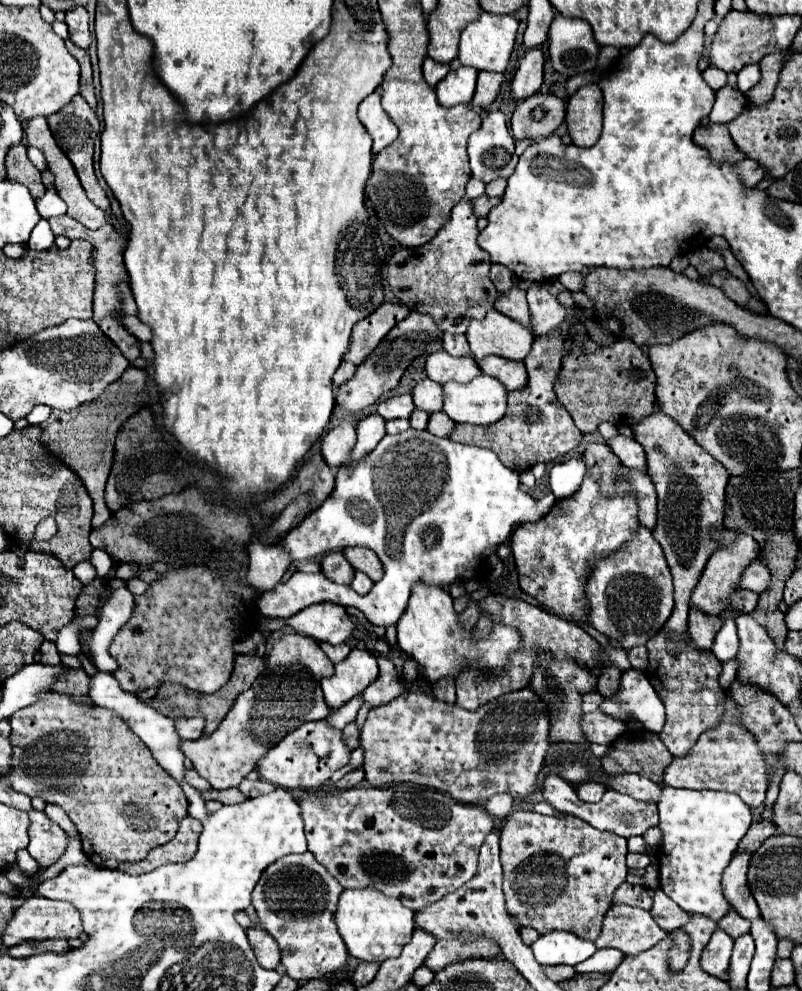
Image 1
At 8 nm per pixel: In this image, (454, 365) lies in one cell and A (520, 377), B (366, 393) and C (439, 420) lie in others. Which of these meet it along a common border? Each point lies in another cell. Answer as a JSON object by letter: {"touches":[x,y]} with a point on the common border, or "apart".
{"A":{"touches":[478,366]},"B":{"touches":[434,352]},"C":"apart"}

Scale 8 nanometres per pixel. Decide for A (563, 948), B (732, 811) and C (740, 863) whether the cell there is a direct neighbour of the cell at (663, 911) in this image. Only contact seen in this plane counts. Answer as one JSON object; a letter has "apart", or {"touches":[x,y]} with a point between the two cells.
{"A":"apart","B":{"touches":[673,900]},"C":"apart"}

